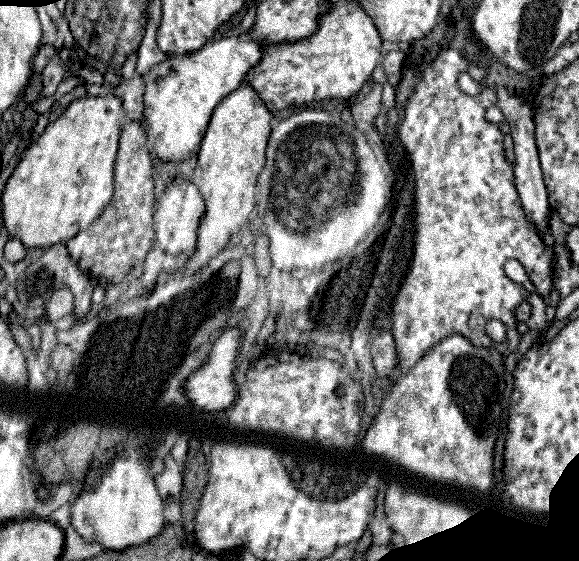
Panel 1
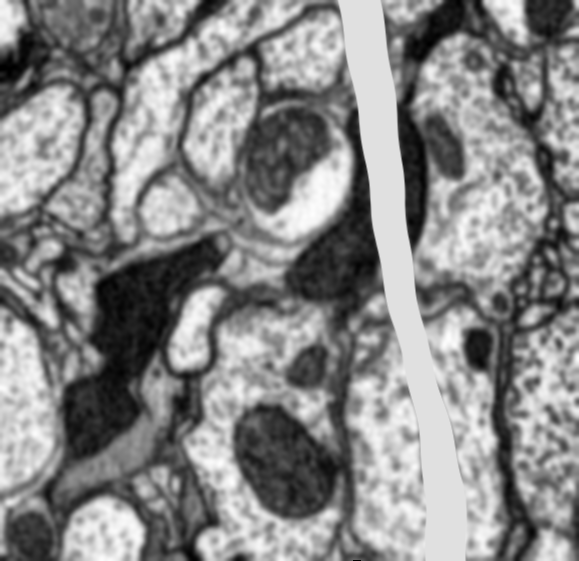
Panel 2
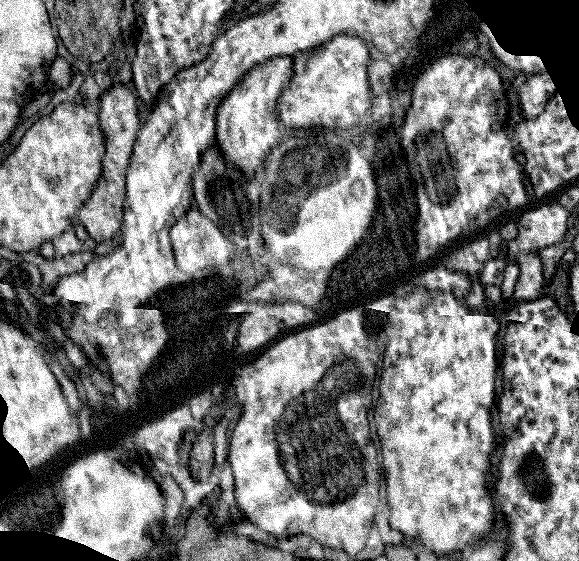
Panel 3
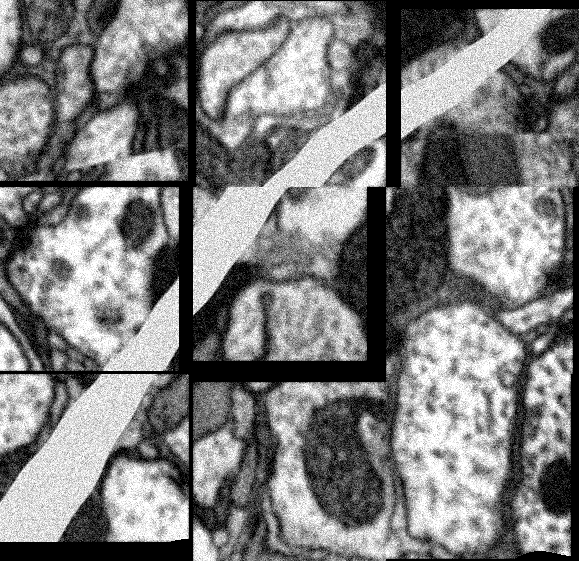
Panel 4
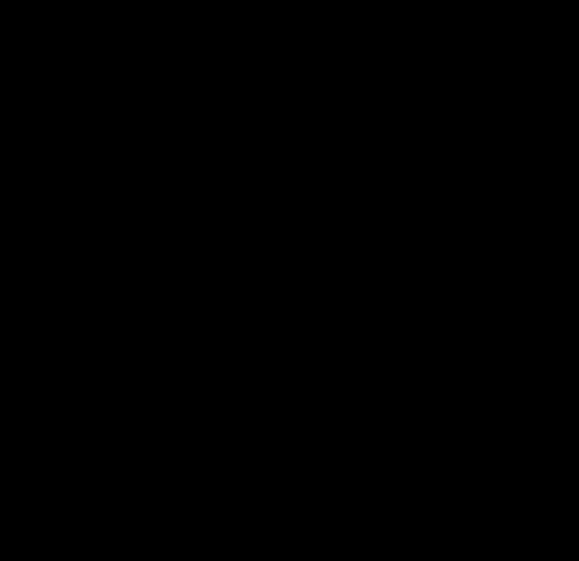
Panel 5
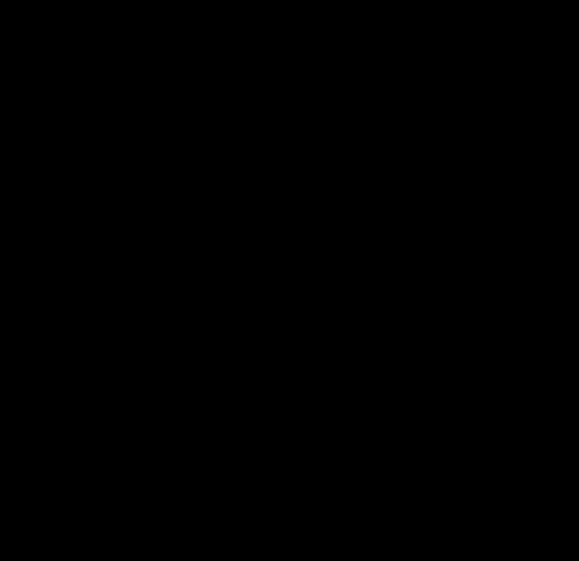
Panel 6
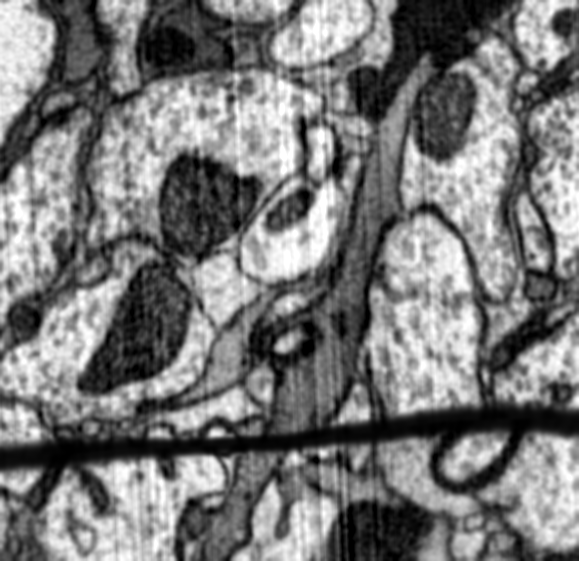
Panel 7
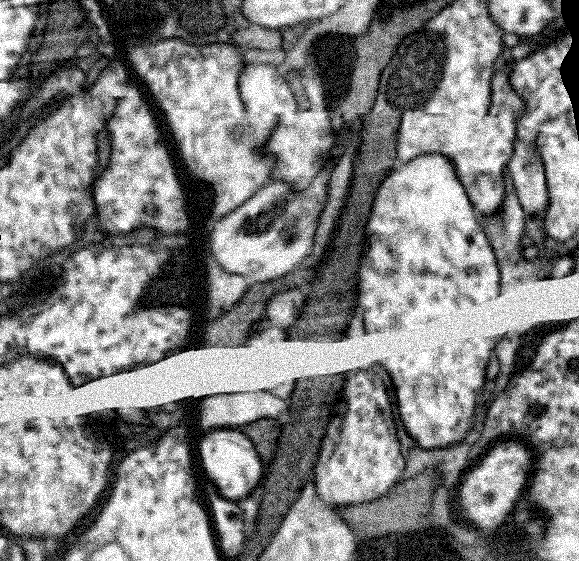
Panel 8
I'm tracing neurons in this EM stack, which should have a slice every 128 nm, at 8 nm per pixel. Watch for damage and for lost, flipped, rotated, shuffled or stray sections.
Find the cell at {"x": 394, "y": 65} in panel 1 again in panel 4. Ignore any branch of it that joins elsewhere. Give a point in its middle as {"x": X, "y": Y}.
{"x": 340, "y": 55}

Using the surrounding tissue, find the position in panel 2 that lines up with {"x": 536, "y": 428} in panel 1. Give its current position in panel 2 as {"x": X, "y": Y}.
{"x": 543, "y": 394}

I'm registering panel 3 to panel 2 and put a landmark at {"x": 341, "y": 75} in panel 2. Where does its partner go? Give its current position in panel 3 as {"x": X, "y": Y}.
{"x": 369, "y": 99}

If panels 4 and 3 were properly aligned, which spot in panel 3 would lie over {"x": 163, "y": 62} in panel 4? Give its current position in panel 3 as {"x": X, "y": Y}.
{"x": 197, "y": 87}

